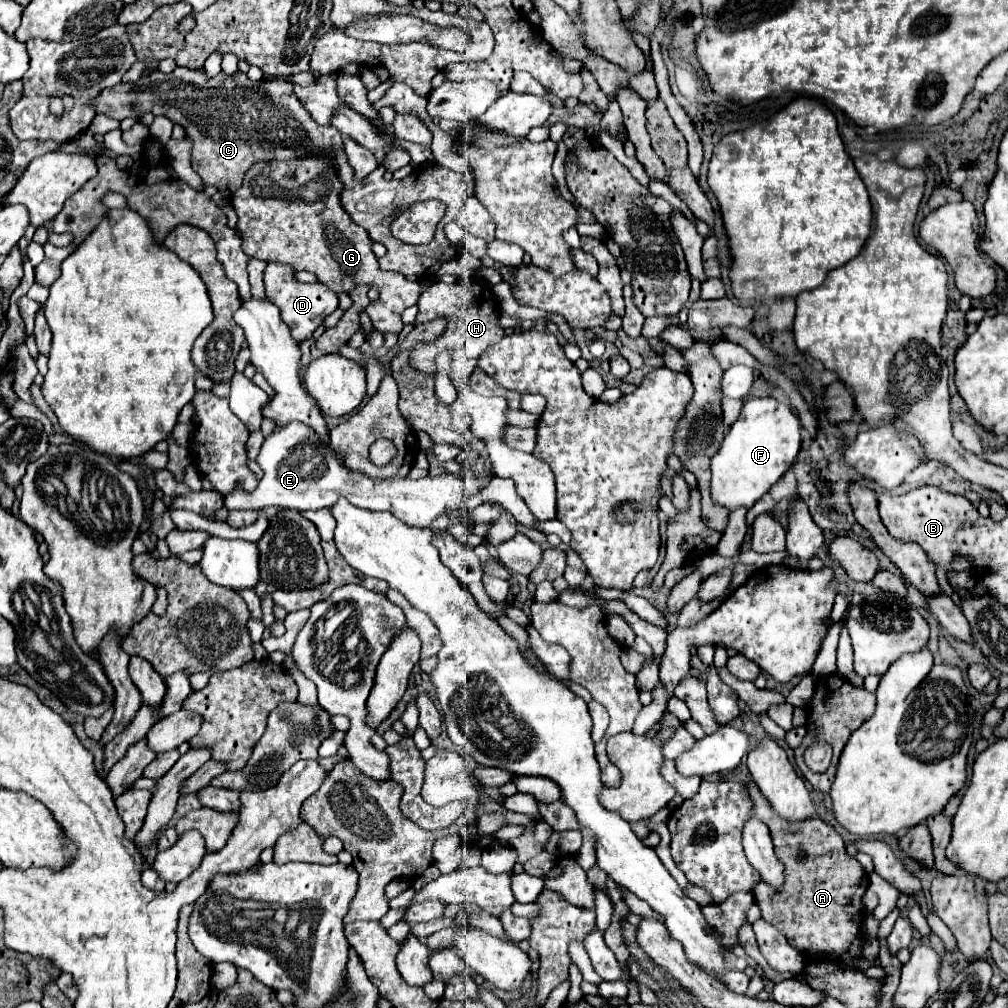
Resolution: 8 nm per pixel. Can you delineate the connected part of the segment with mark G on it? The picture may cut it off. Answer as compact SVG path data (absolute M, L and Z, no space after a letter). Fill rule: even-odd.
M308 155L304 159L252 165L244 175L240 191L232 195L244 253L262 261L288 263L296 271L310 271L334 293L350 293L354 285L372 285L380 291L378 303L370 303L368 307L374 327L380 333L398 335L404 327L400 319L402 311L416 305L432 281L410 283L400 273L380 271L370 235L342 209L342 189L336 177L336 163L332 163L330 155Z

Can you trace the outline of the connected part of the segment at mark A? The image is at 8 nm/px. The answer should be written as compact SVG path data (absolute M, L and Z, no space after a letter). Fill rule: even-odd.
M750 775L746 777L746 783L750 797L756 803L756 817L768 825L776 857L786 867L786 881L780 893L772 891L766 883L758 883L754 889L754 897L764 921L772 923L780 933L784 933L788 943L792 943L792 947L796 947L806 957L822 953L858 971L866 971L870 965L880 965L878 959L868 963L860 953L864 943L862 929L852 919L862 915L862 897L868 887L868 875L854 857L846 855L842 837L820 817L812 817L800 823L788 823L786 819L780 819L780 815L772 811L770 803L764 799ZM800 847L808 853L804 861L796 859Z

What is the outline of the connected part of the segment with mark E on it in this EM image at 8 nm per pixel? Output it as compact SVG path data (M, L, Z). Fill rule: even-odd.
M286 423L284 427L274 427L274 431L264 439L256 463L262 467L264 477L252 493L232 491L224 497L224 507L234 511L264 507L286 507L296 511L316 511L322 507L332 507L340 497L348 499L352 505L370 511L390 511L400 521L412 527L428 527L438 515L446 511L458 511L468 497L482 491L480 481L474 475L438 475L424 479L368 479L362 471L352 471L342 465L328 449L324 449L322 439L316 441L316 431L304 423ZM308 455L320 455L320 463L310 469Z

